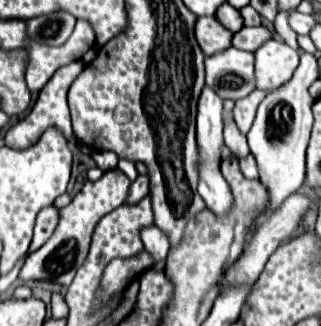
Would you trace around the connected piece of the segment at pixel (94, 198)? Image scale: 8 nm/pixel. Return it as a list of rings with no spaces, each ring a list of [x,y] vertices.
[[[118,168],[104,172],[104,176],[96,182],[88,180],[82,186],[82,190],[74,196],[74,200],[66,208],[62,208],[58,230],[54,230],[52,238],[40,250],[36,250],[34,254],[30,254],[26,258],[26,262],[20,270],[20,280],[22,282],[48,280],[48,282],[56,282],[62,286],[70,286],[78,268],[84,264],[84,260],[88,256],[92,232],[94,232],[98,220],[126,202],[128,192],[130,192],[130,184],[132,184],[130,178]]]

